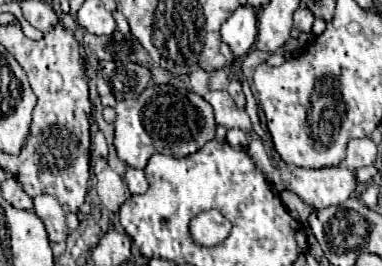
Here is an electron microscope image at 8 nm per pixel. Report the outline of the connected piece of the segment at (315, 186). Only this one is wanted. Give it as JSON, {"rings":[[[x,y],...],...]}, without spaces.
{"rings":[[[345,164],[327,166],[323,170],[293,168],[289,190],[295,192],[303,202],[317,208],[339,206],[357,190],[355,172]]]}

